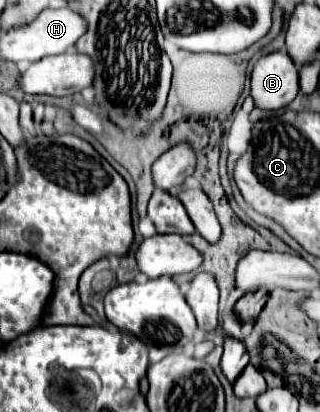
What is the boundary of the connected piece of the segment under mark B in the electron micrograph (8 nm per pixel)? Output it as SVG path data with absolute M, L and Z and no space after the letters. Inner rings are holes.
M283 50L259 58L251 72L251 96L257 108L285 108L299 92L297 66Z

